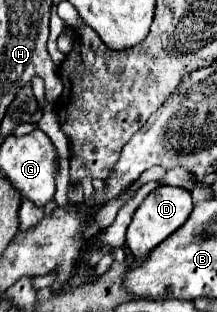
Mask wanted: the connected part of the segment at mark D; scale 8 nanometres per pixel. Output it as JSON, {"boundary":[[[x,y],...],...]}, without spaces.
{"boundary":[[[158,186],[154,192],[150,192],[144,202],[138,206],[138,210],[132,216],[132,222],[126,232],[126,250],[128,254],[136,256],[138,260],[146,260],[148,254],[162,242],[166,240],[174,230],[178,230],[190,216],[194,204],[192,196],[184,188],[174,188],[174,186]]]}

